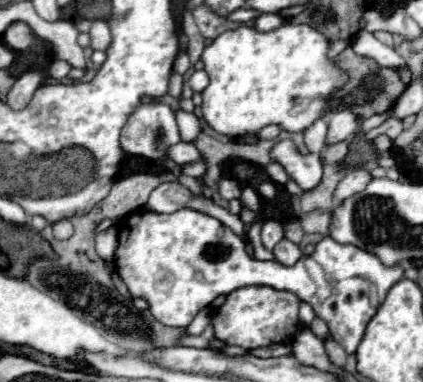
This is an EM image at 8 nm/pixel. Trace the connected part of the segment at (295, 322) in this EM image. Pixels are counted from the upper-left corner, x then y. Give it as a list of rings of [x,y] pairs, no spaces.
[[[246,286],[238,288],[226,296],[226,302],[212,316],[214,338],[224,344],[236,344],[246,350],[270,346],[270,344],[290,344],[294,334],[302,328],[298,318],[300,298],[292,292],[280,292],[268,286]]]

